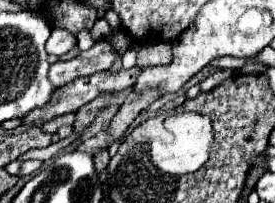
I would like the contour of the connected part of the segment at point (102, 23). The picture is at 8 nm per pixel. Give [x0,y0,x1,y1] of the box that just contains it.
[91,17,111,41]

